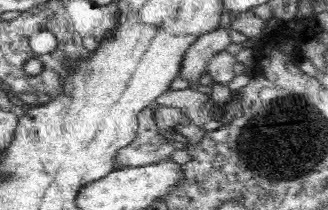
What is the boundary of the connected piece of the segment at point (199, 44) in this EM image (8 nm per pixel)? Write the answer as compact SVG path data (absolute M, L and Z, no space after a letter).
M216 27L210 33L204 33L188 48L181 63L180 79L196 87L200 81L200 75L207 73L208 61L216 53L226 50L231 42L229 29L230 27Z

